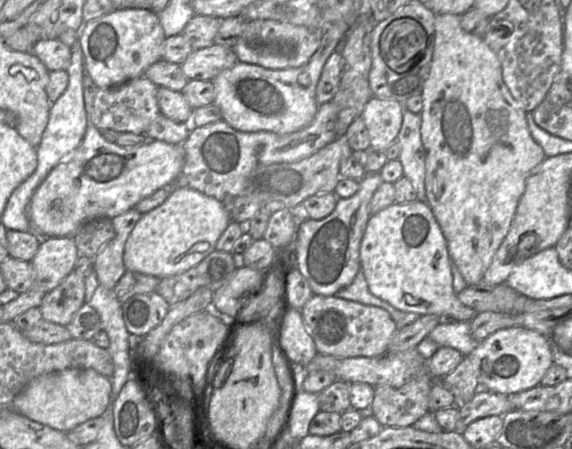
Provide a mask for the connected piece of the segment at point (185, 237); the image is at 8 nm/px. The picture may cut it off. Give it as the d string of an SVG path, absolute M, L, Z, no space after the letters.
M188 187L170 188L168 198L142 215L131 231L123 253L127 271L159 279L182 274L215 251L216 243L231 221L217 199Z

